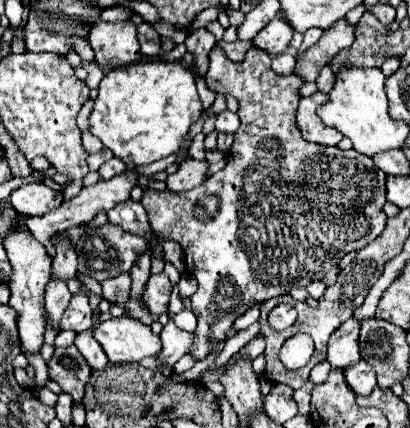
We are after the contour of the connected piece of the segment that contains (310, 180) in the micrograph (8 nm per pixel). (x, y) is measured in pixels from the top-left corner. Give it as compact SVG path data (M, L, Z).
M213 46L211 54L209 54L209 72L207 72L207 88L213 90L213 92L221 92L221 94L231 94L237 98L239 102L239 118L241 118L241 126L237 128L235 132L235 140L233 140L233 146L229 150L229 156L227 156L227 164L223 170L219 170L217 174L213 174L209 180L205 180L205 184L189 190L189 192L181 192L181 194L175 194L171 190L149 190L145 188L143 190L143 198L141 198L141 204L143 208L147 210L149 214L149 220L151 220L151 226L153 230L157 232L157 236L165 238L165 240L175 240L177 244L181 244L183 248L183 254L185 254L185 262L187 262L187 270L189 274L193 274L199 282L199 288L197 292L191 296L191 310L193 314L197 316L197 328L195 328L195 342L193 342L193 348L189 350L189 354L195 358L195 360L203 360L211 354L211 344L217 344L217 342L223 342L227 340L227 332L231 330L233 322L245 314L247 308L251 308L253 304L257 302L263 302L267 298L275 298L275 296L283 296L283 294L289 294L291 286L299 284L299 286L307 286L315 280L323 280L323 276L335 268L339 264L339 260L351 252L351 250L361 250L365 248L369 242L373 242L385 228L385 212L383 212L383 204L387 202L385 198L385 172L381 172L379 168L373 168L373 160L369 160L369 156L361 156L359 152L353 152L353 156L347 156L347 152L339 150L339 148L325 148L325 146L319 146L319 144L309 144L307 140L301 138L301 132L297 132L297 126L293 124L293 114L297 110L297 88L303 86L303 80L297 80L297 76L281 76L281 74L275 74L271 70L271 58L265 56L263 52L257 52L257 50L249 50L245 54L245 60L241 64L235 64L231 62L225 52L219 48L219 46Z

